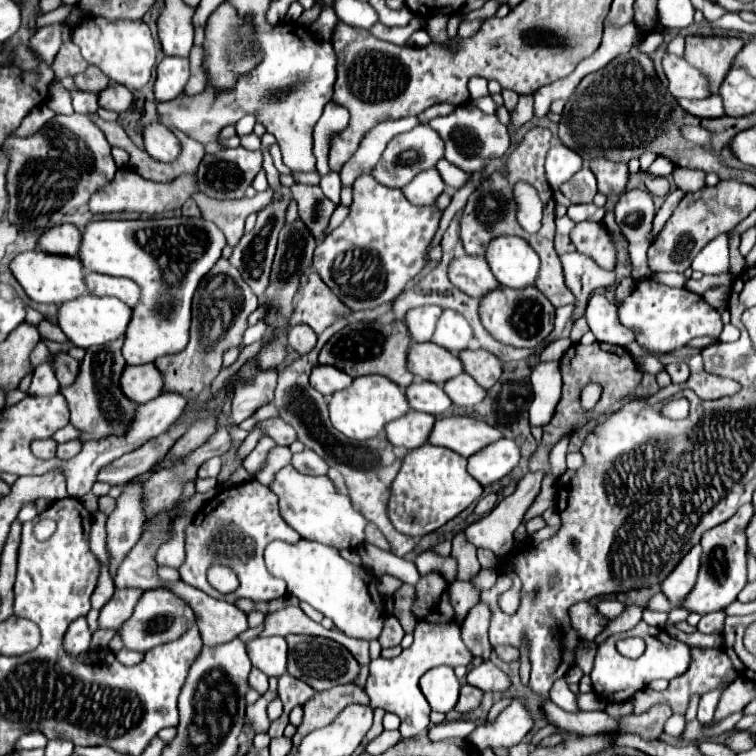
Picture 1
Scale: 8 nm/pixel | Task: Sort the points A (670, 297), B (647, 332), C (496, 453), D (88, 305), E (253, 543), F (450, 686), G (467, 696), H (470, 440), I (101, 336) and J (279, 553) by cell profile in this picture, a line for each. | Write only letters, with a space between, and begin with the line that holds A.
A B
C
D I
E
F
G
H
J

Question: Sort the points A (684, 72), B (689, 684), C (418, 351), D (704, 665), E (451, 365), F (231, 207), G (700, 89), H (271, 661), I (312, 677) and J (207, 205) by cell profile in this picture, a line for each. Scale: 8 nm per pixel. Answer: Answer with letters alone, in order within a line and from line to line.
A G
B D
C E
F J
H
I

